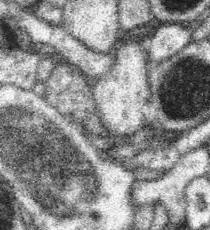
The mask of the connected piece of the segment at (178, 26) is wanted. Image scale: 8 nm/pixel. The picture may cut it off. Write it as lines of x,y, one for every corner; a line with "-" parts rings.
164,23
153,26
150,31
151,44
147,50
149,68
155,67
165,59
171,59
171,55
177,55
191,41
194,30
184,23

